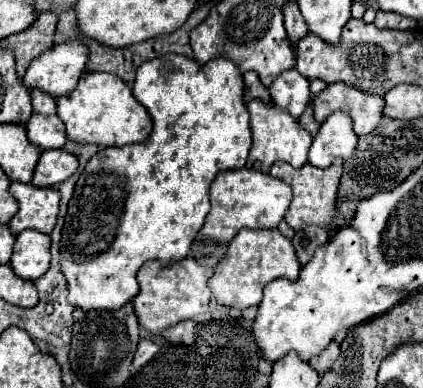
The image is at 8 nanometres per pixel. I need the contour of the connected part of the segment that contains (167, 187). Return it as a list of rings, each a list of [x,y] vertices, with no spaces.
[[[168,54],[144,62],[134,80],[134,98],[152,116],[154,128],[146,142],[112,146],[90,158],[80,174],[74,196],[68,204],[62,230],[62,272],[68,280],[68,302],[82,310],[116,310],[138,294],[136,272],[148,260],[174,264],[190,252],[190,244],[210,212],[210,184],[218,172],[246,164],[252,132],[250,114],[244,102],[242,72],[232,60],[216,58],[200,64],[182,54]]]

